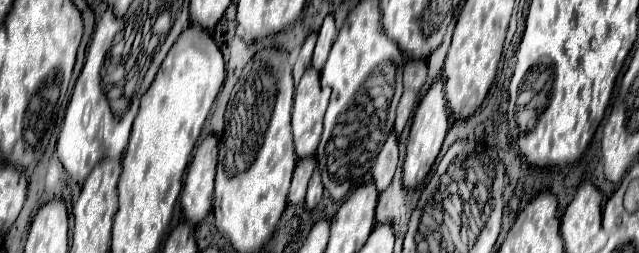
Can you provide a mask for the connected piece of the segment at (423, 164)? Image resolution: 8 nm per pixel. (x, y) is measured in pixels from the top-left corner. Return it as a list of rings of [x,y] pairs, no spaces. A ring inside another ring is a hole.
[[[435,79],[431,83],[431,87],[427,89],[427,93],[423,95],[423,99],[419,101],[417,111],[413,115],[409,141],[407,141],[407,155],[405,155],[405,163],[403,163],[403,185],[405,187],[415,187],[427,177],[427,173],[431,171],[431,167],[439,155],[447,127],[449,127],[449,113],[447,113],[447,101],[445,101],[445,93],[443,93],[443,81]]]

